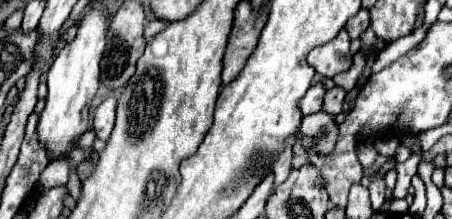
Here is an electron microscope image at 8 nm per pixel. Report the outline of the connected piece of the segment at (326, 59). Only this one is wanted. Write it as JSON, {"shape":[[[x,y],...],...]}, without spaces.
{"shape":[[[341,30],[335,40],[313,48],[307,56],[307,62],[315,68],[317,74],[325,78],[333,78],[335,74],[349,70],[349,66],[353,64],[349,44],[351,44],[351,38],[347,30]]]}

